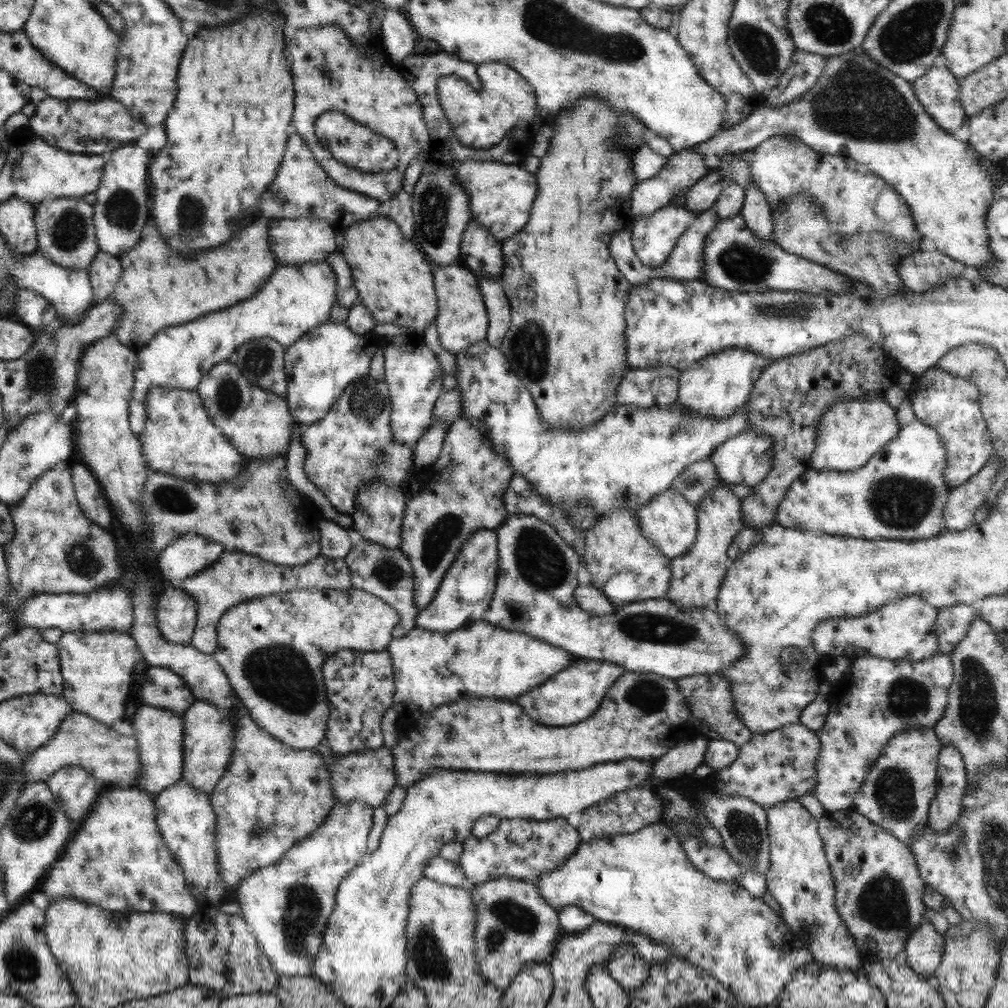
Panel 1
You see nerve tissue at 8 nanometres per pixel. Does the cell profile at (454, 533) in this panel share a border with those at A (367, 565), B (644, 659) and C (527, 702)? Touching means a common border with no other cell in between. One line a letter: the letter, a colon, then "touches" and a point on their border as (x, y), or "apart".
A: touches (412, 582)
B: touches (501, 522)
C: apart

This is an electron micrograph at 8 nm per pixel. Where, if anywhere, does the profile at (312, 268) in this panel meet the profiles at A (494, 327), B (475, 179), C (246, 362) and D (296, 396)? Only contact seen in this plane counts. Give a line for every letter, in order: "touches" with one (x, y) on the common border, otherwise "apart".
A: apart
B: apart
C: touches (260, 338)
D: touches (304, 333)

